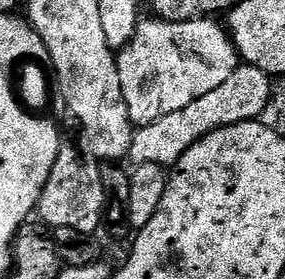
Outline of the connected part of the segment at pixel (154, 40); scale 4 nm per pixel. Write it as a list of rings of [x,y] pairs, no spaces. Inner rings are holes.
[[[211,17],[190,19],[184,23],[168,23],[166,19],[150,18],[140,22],[131,44],[122,48],[117,55],[121,93],[125,93],[125,105],[136,128],[153,125],[153,121],[161,121],[161,117],[177,113],[177,109],[185,109],[185,105],[193,105],[193,101],[205,97],[205,93],[210,93],[217,89],[217,85],[233,77],[235,70],[241,66],[239,52],[222,22]]]

